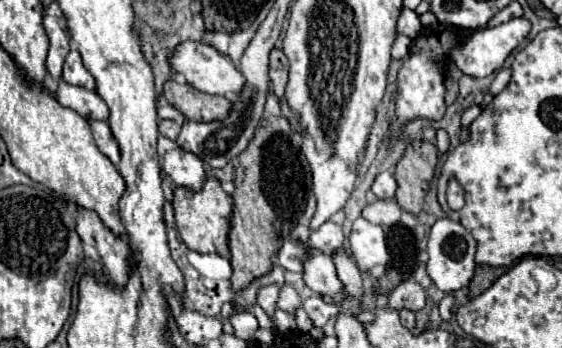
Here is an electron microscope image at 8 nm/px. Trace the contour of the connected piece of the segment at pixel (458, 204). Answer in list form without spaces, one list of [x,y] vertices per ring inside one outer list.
[[[449,180],[447,186],[447,202],[451,210],[461,210],[465,204],[465,192],[457,180]]]

